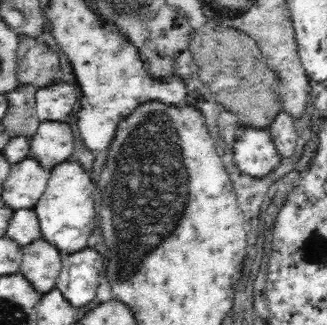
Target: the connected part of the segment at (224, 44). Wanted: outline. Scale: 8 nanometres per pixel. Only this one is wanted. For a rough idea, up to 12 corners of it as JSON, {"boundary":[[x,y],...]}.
{"boundary":[[215,20],[189,42],[200,80],[249,128],[282,111],[254,39]]}

